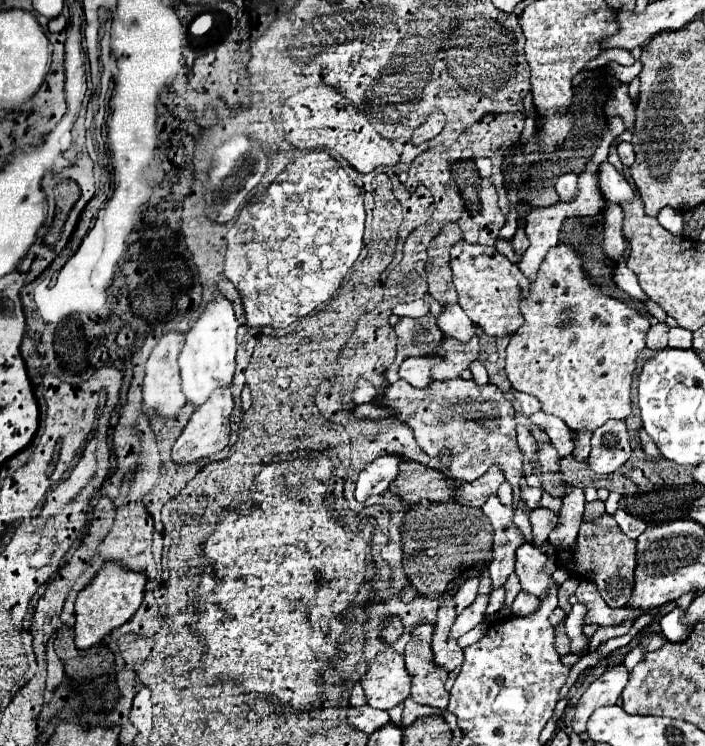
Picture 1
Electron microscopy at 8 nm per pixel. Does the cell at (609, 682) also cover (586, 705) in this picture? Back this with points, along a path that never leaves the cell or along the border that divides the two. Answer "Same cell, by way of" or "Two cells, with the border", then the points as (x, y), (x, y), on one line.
Same cell, by way of (598, 689)

